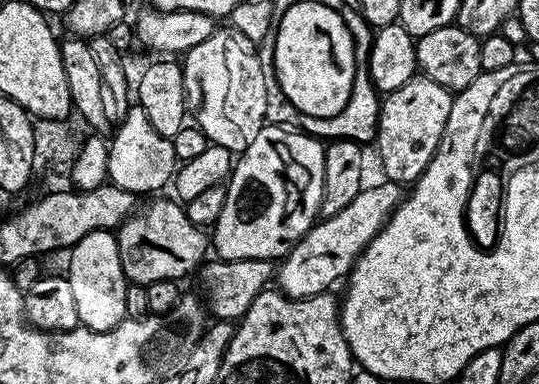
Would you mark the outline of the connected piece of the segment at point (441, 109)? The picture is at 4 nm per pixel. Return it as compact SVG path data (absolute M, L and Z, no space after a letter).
M422 75L412 77L409 83L382 98L377 146L379 145L379 161L383 164L382 176L386 180L414 183L427 170L441 143L452 100L452 90L441 87Z

